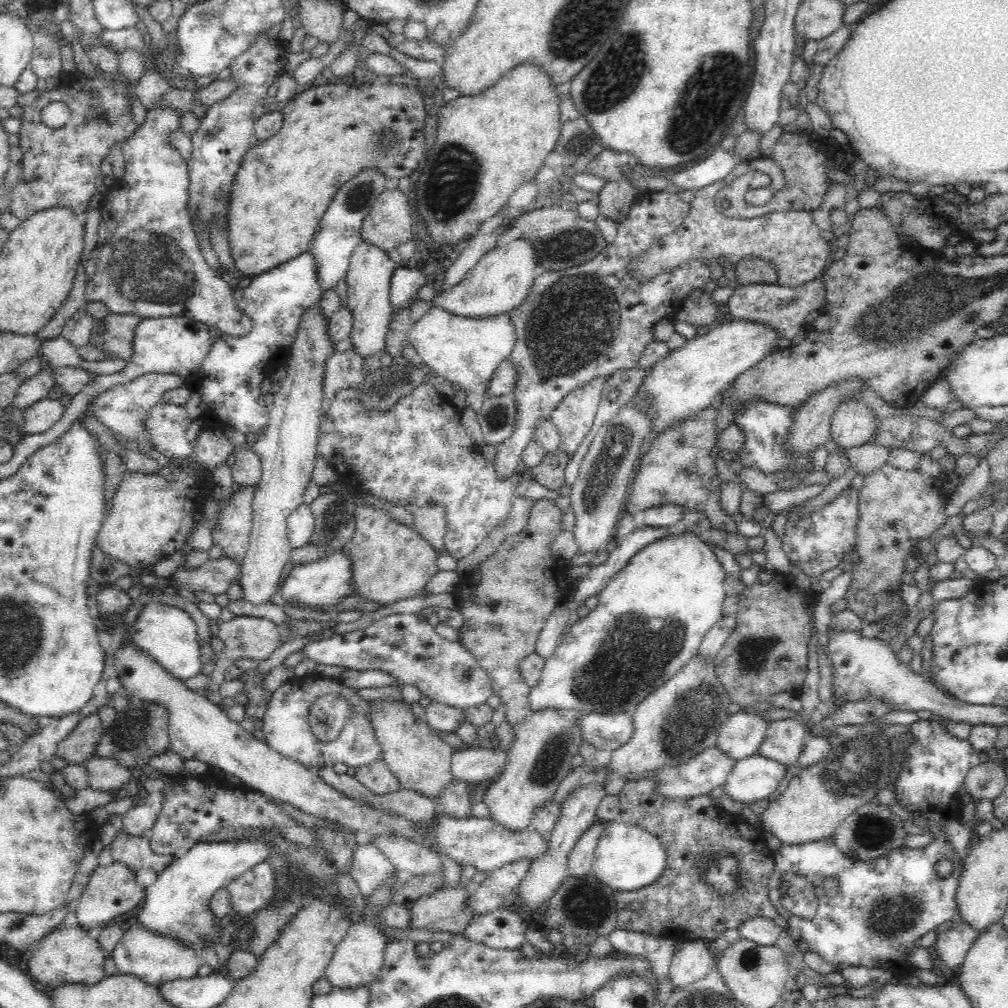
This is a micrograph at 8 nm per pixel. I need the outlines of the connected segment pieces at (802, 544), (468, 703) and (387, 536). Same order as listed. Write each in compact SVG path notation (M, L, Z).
M851 486L844 489L830 504L814 511L805 519L798 517L798 507L791 506L785 531L781 534L783 549L794 567L799 566L813 579L821 578L821 574L836 568L842 563L845 554L855 548L856 522L858 522L858 490Z
M390 614L381 620L372 622L370 626L359 628L343 634L338 634L334 637L321 636L322 631L326 626L321 626L318 630L308 632L304 636L296 633L296 629L291 626L278 626L280 636L290 635L290 639L294 637L302 637L306 639L306 644L298 650L303 659L307 658L315 662L317 666L321 664L346 666L352 670L382 670L391 674L399 682L403 682L404 686L410 684L418 687L423 696L428 696L430 700L442 703L454 708L467 709L477 707L486 703L493 694L491 680L488 673L478 664L474 655L467 651L460 643L446 640L436 631L434 627L428 624L425 618L419 618L418 614Z
M357 503L354 532L342 548L350 559L350 587L355 596L389 605L403 598L420 595L430 577L439 571L432 546L412 528L388 518L385 511Z

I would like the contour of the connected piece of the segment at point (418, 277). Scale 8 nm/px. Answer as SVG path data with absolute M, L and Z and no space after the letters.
M407 266L394 269L390 274L390 305L392 308L408 306L416 298L418 288L426 284L429 284L429 278L425 273Z

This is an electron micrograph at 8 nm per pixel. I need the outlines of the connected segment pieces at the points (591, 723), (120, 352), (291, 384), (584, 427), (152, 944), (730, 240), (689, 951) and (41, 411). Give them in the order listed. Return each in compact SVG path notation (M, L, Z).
M587 713L576 716L576 723L586 744L608 752L626 744L634 730L632 715L626 713Z
M114 313L103 318L103 349L110 353L112 358L122 359L130 364L134 356L134 334L141 319L138 315Z
M318 304L312 305L303 315L298 328L298 336L292 349L292 358L288 360L287 376L282 380L282 389L274 395L274 404L269 407L270 420L264 434L255 440L252 450L261 458L262 476L256 486L253 500L253 529L244 560L240 563L238 585L242 587L242 600L254 606L270 602L270 598L280 588L282 569L291 557L291 546L286 534L286 522L290 513L300 504L308 482L312 479L315 466L316 440L321 420L323 398L323 375L325 361L335 351L335 346L326 331L328 318L322 317Z
M606 377L594 378L570 392L552 414L550 421L561 438L559 449L568 457L574 455L592 428L606 380Z
M140 924L123 933L113 951L112 959L116 964L116 971L121 975L134 975L140 980L156 986L171 980L194 977L203 963L197 950L183 946L172 937L154 935L154 933L146 931Z
M760 156L739 162L724 178L694 189L690 210L684 222L670 234L654 238L642 254L630 258L626 264L626 273L632 279L638 279L638 283L647 283L655 276L692 261L704 263L708 268L712 262L716 262L725 270L727 267L734 269L734 266L746 257L758 257L774 263L774 271L778 272L776 283L780 286L797 287L820 278L833 258L835 245L820 235L822 230L814 223L813 210L788 208L769 212L764 216L755 216L753 219L741 219L728 218L714 208L714 198L723 185L729 185L734 178L746 175L749 170L768 174L774 187L782 188L786 184L780 166L770 157Z
M702 938L686 939L682 950L673 955L669 966L670 982L675 989L697 983L712 970L714 964Z
M44 398L24 411L24 428L27 434L47 431L63 416L59 400Z

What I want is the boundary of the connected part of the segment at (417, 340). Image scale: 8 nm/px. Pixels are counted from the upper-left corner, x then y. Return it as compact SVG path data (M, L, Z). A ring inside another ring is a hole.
M431 306L408 333L407 343L416 350L416 360L426 366L435 377L458 383L466 391L466 402L476 413L487 400L490 378L500 362L508 360L515 346L514 333L508 313L493 317L456 316L440 307Z

